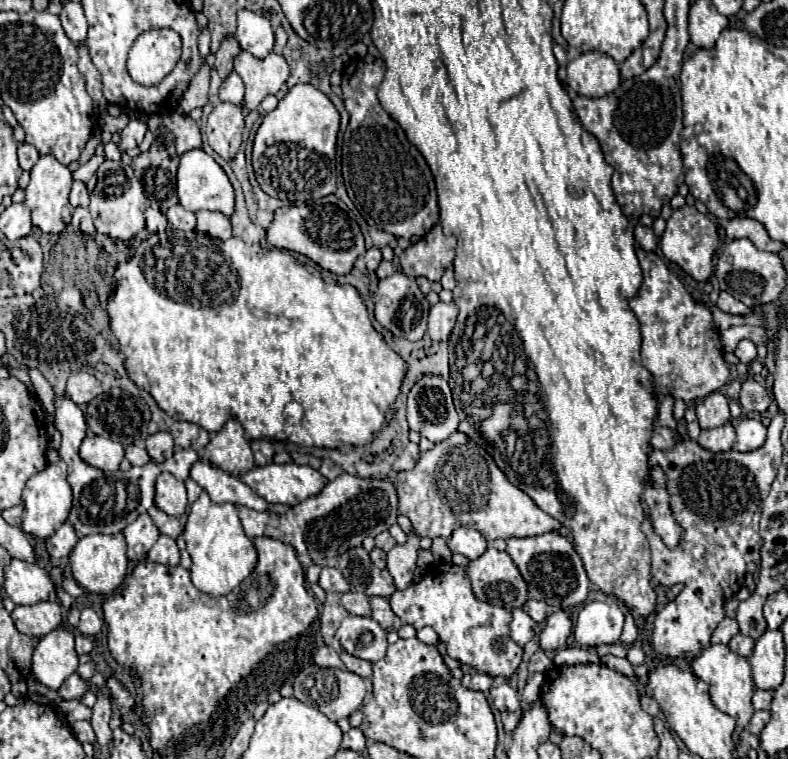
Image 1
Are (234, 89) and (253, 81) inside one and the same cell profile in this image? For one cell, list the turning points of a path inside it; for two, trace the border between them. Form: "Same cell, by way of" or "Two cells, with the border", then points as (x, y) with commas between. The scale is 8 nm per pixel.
Two cells, with the border (233, 71), (236, 72), (238, 76), (240, 76), (245, 86), (244, 105), (241, 109)

